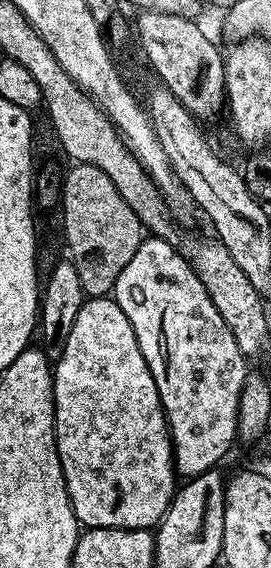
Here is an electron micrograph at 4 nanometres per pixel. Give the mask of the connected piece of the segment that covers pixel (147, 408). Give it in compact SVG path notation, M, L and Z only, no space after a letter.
M90 298L83 303L80 314L76 314L76 323L72 325L72 334L68 334L68 342L64 346L62 357L53 365L53 369L56 450L60 454L60 466L64 470L72 510L76 514L79 525L86 528L153 529L170 508L170 503L174 501L176 491L176 483L174 484L174 480L176 481L174 446L170 442L170 426L166 423L166 415L162 409L160 394L156 390L156 382L152 378L152 370L148 370L148 362L144 362L144 354L140 354L140 346L136 342L132 322L128 322L124 310L120 310L120 306L114 299Z

